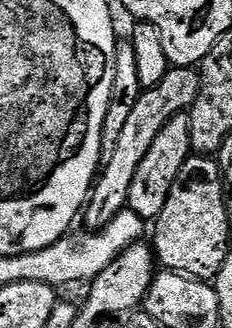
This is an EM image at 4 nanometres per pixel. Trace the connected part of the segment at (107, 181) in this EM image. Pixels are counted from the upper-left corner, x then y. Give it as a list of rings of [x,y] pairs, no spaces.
[[[169,67],[166,78],[158,82],[158,86],[143,89],[134,102],[134,110],[130,110],[130,118],[126,121],[126,127],[122,130],[116,143],[114,154],[103,161],[98,175],[93,183],[91,193],[83,213],[82,220],[85,220],[92,230],[99,230],[120,212],[128,208],[128,195],[130,194],[130,182],[134,182],[134,174],[138,174],[138,166],[142,158],[154,146],[154,138],[176,116],[181,115],[185,110],[191,109],[192,103],[198,98],[200,89],[200,74],[195,67],[178,68]]]

